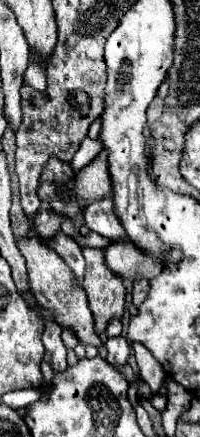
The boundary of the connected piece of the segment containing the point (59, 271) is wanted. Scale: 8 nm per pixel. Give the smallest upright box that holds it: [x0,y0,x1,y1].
[18,238,102,348]

